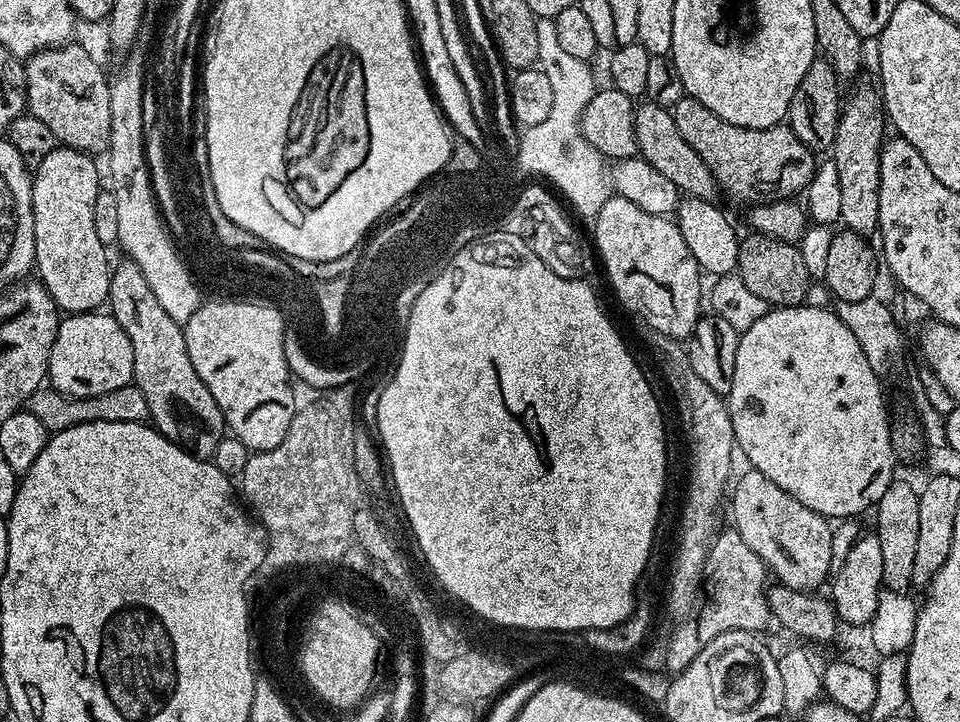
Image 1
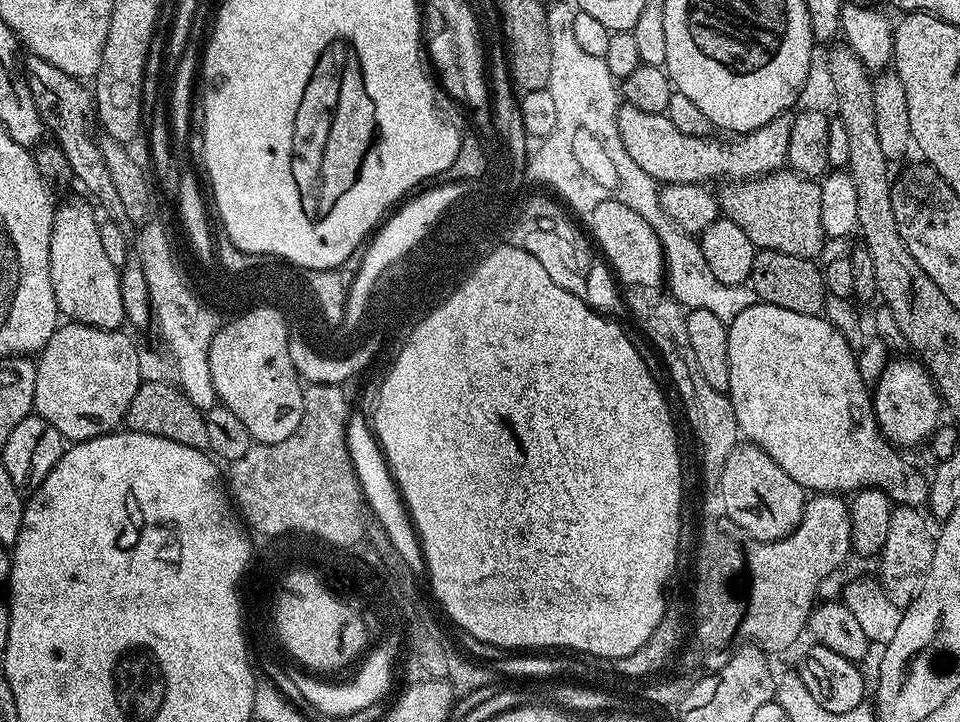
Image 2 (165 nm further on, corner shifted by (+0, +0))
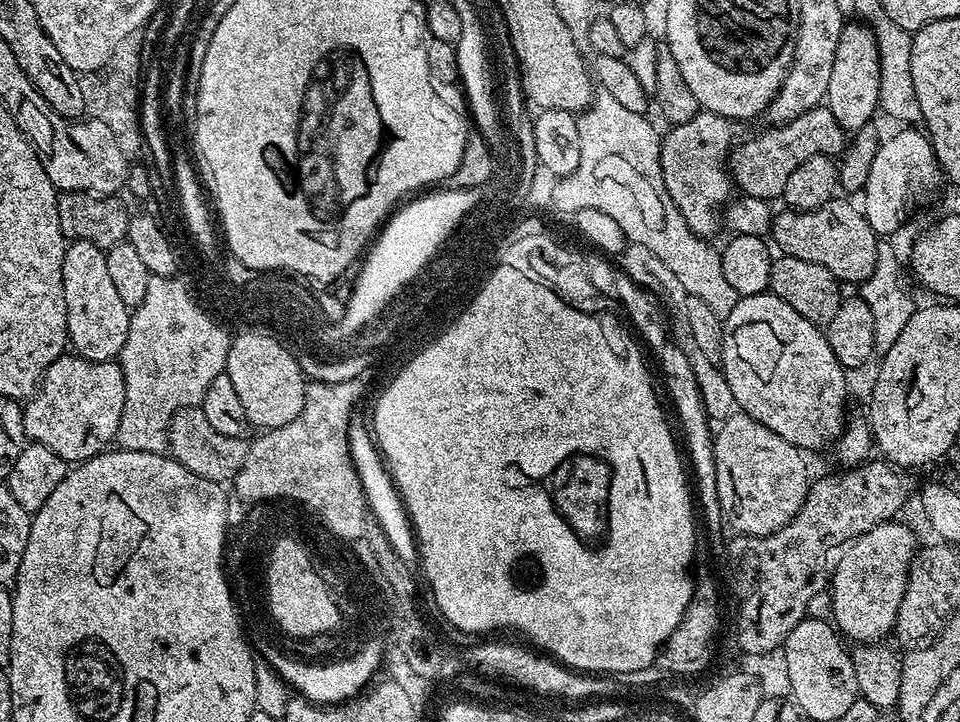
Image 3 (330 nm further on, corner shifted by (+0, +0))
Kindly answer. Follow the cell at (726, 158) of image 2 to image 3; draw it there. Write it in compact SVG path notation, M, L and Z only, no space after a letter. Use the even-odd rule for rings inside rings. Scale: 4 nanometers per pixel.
M827 106L806 110L806 114L798 114L798 118L790 122L765 129L765 132L750 137L745 144L737 143L733 147L730 153L730 175L733 185L743 195L769 202L779 201L783 197L790 174L794 174L802 162L815 156L839 157L846 147L846 131Z

